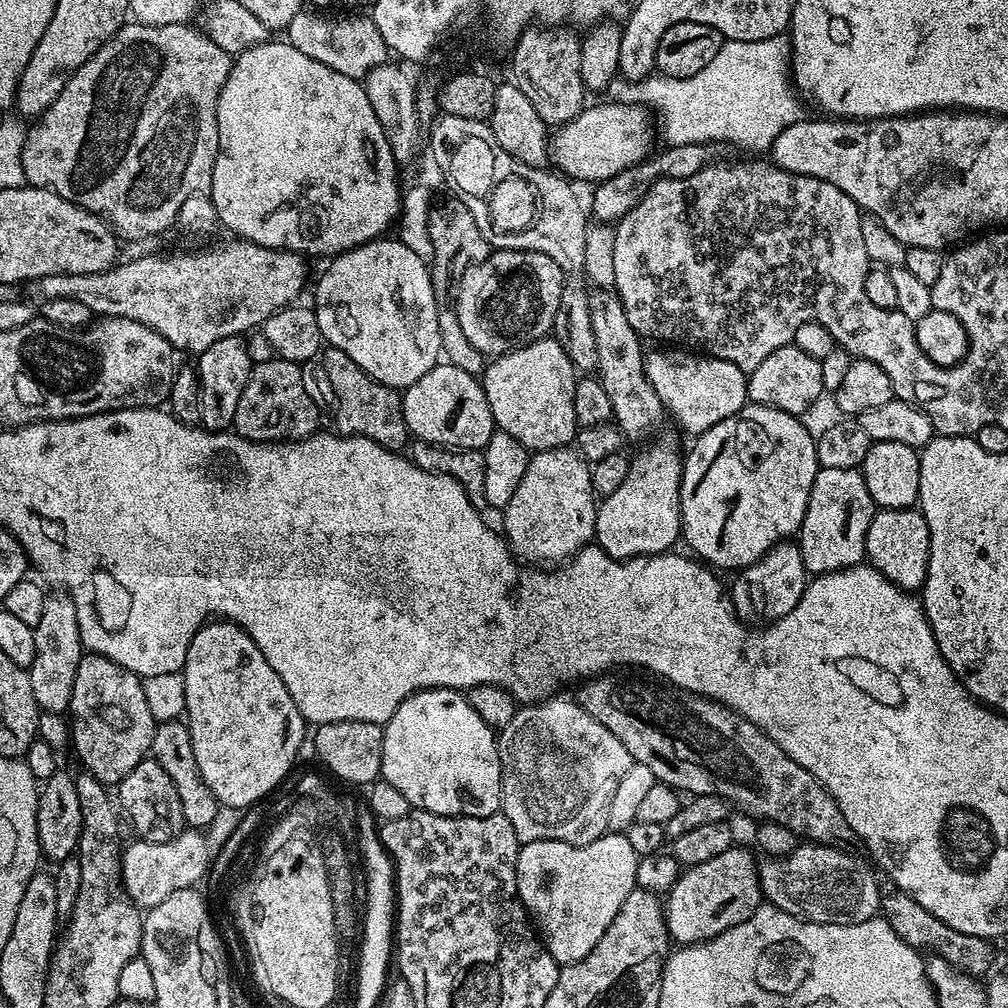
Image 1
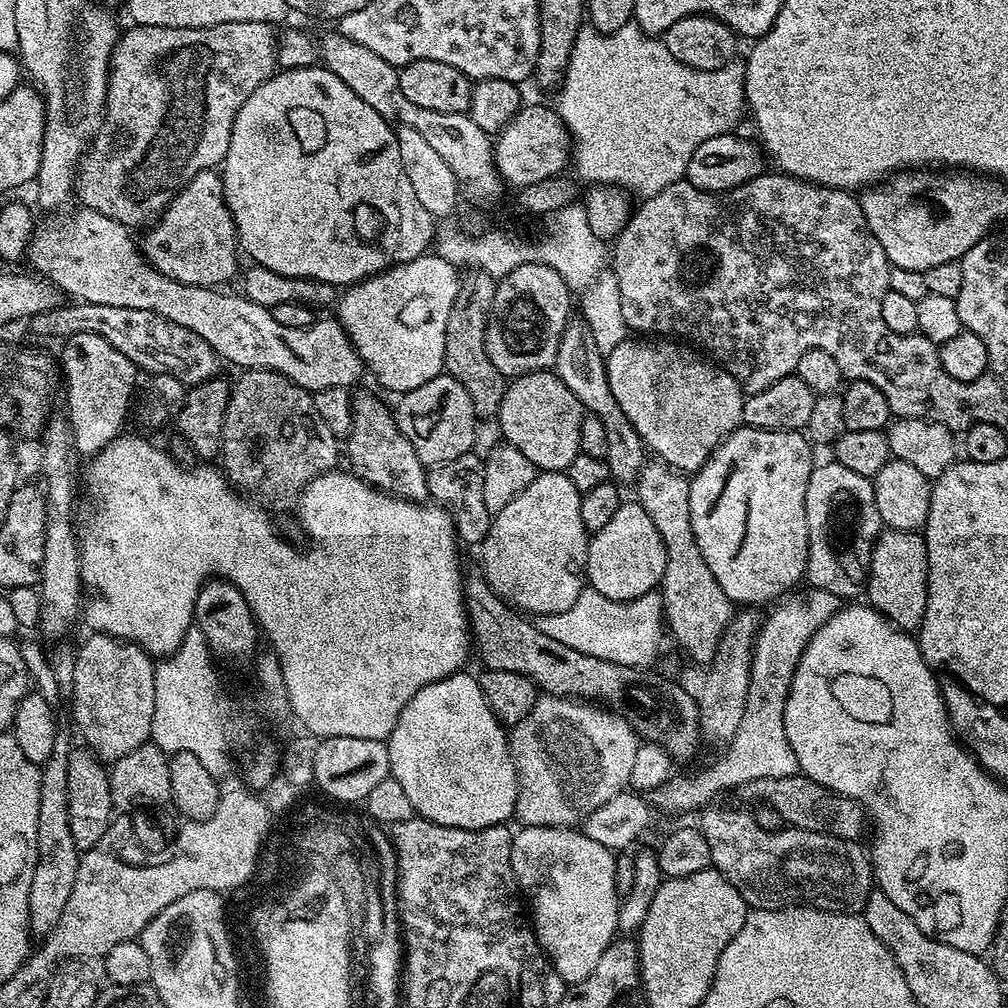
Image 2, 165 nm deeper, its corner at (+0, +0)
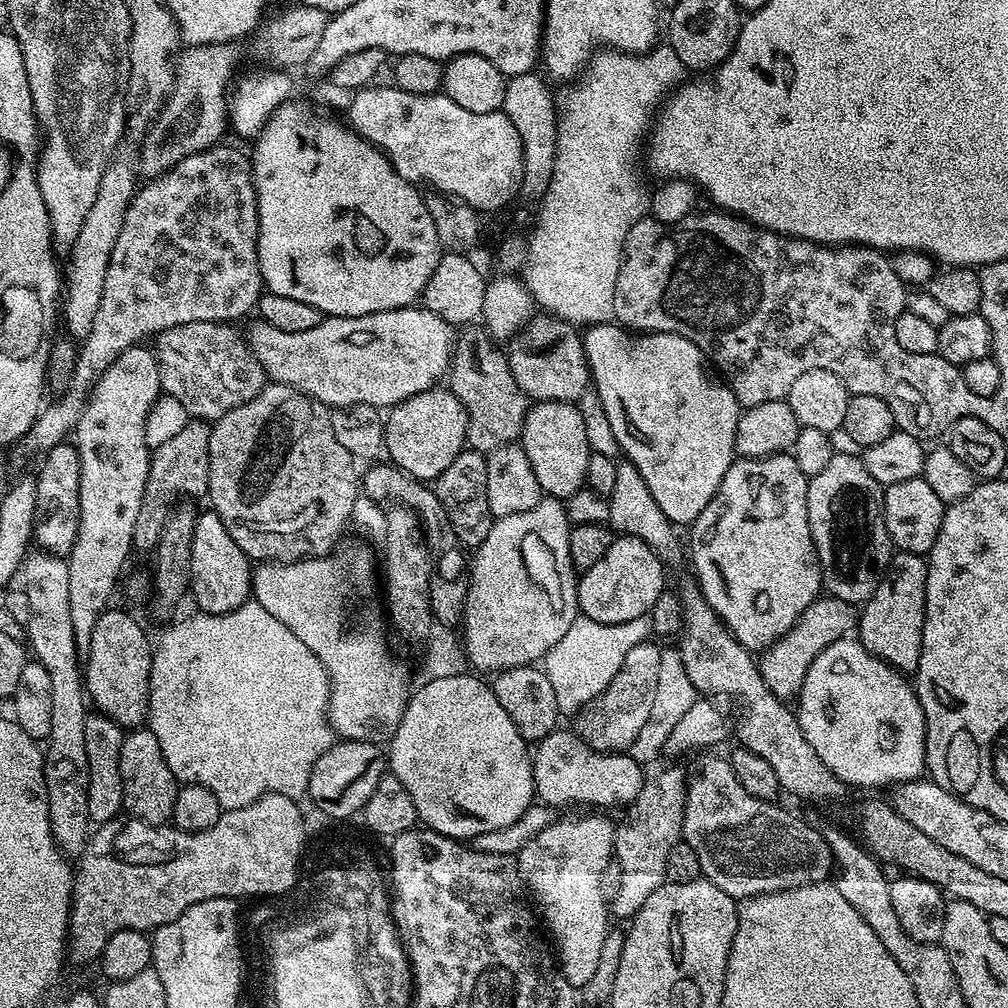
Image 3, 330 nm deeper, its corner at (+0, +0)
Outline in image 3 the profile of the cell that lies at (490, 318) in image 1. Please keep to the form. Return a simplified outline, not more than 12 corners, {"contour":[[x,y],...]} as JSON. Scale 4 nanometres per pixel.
{"contour":[[540,315],[511,341],[529,401],[576,402],[590,386],[581,335]]}

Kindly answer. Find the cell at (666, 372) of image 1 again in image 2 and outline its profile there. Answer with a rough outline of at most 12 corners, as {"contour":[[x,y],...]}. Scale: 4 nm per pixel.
{"contour":[[627,338],[610,390],[649,453],[695,474],[741,423],[728,371]]}

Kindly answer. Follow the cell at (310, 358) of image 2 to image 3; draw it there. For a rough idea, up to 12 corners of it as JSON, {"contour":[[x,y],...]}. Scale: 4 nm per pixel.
{"contour":[[422,306],[329,316],[246,343],[333,409],[437,387],[453,325]]}

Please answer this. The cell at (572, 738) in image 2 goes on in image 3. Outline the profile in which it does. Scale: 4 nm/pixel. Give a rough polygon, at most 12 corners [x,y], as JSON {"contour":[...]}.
{"contour":[[661,645],[626,654],[575,713],[590,748],[623,753],[650,718]]}

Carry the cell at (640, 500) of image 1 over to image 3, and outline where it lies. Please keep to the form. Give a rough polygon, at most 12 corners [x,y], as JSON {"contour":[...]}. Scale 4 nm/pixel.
{"contour":[[617,535],[579,577],[585,620],[621,624],[651,613],[665,562]]}

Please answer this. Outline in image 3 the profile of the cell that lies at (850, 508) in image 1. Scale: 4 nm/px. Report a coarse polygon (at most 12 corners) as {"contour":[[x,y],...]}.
{"contour":[[833,454],[808,482],[822,584],[869,600],[894,555],[884,488]]}

